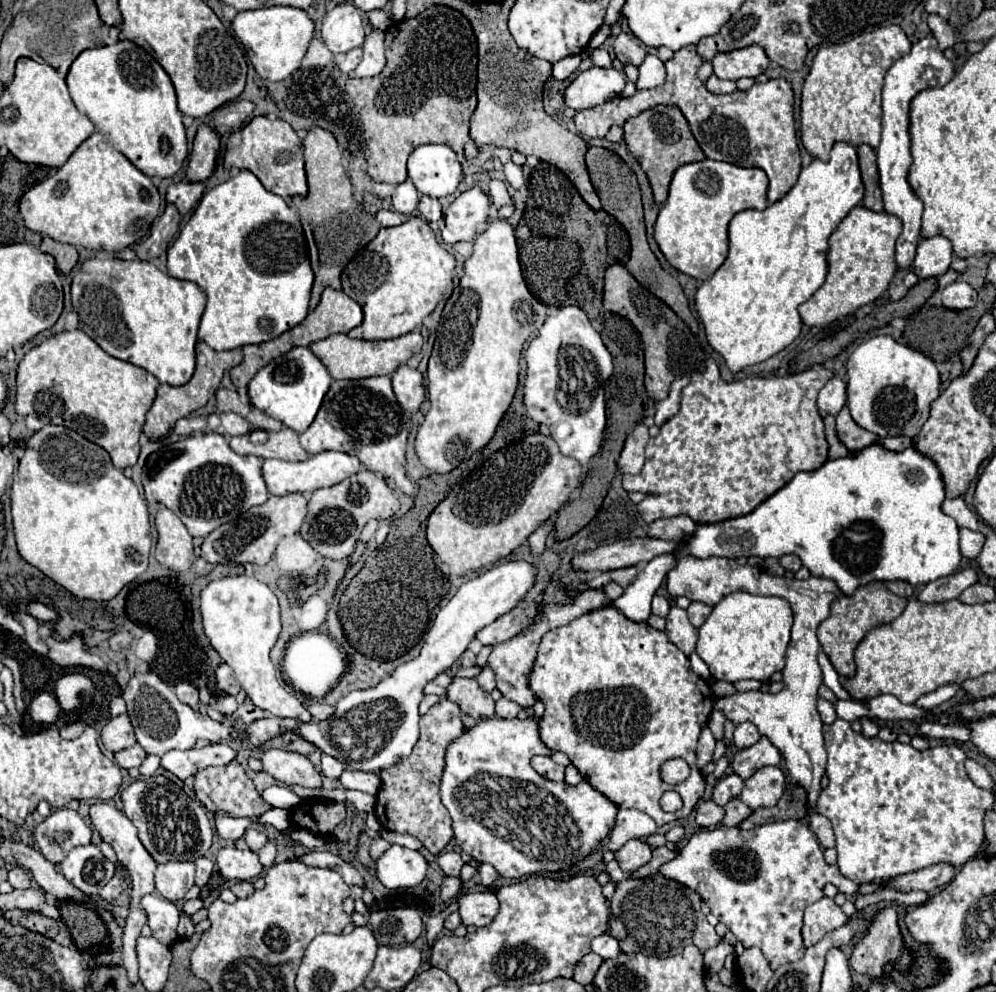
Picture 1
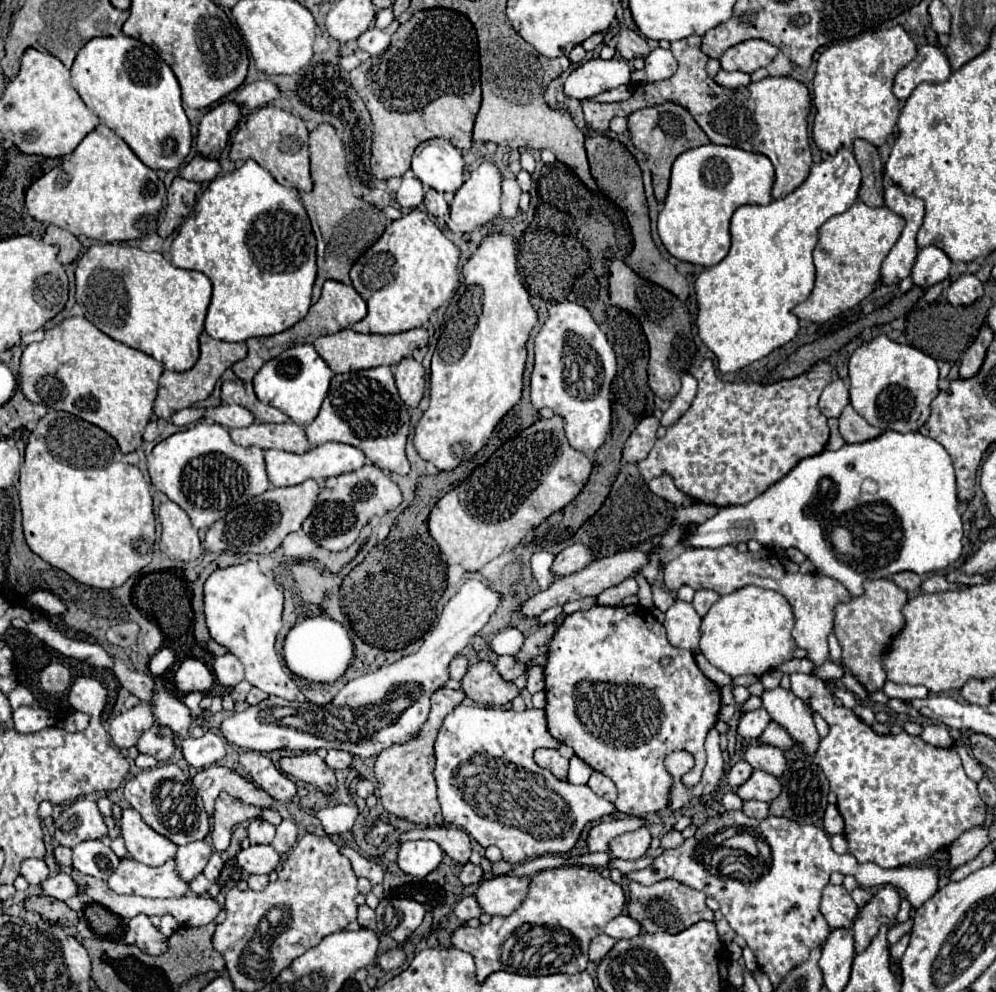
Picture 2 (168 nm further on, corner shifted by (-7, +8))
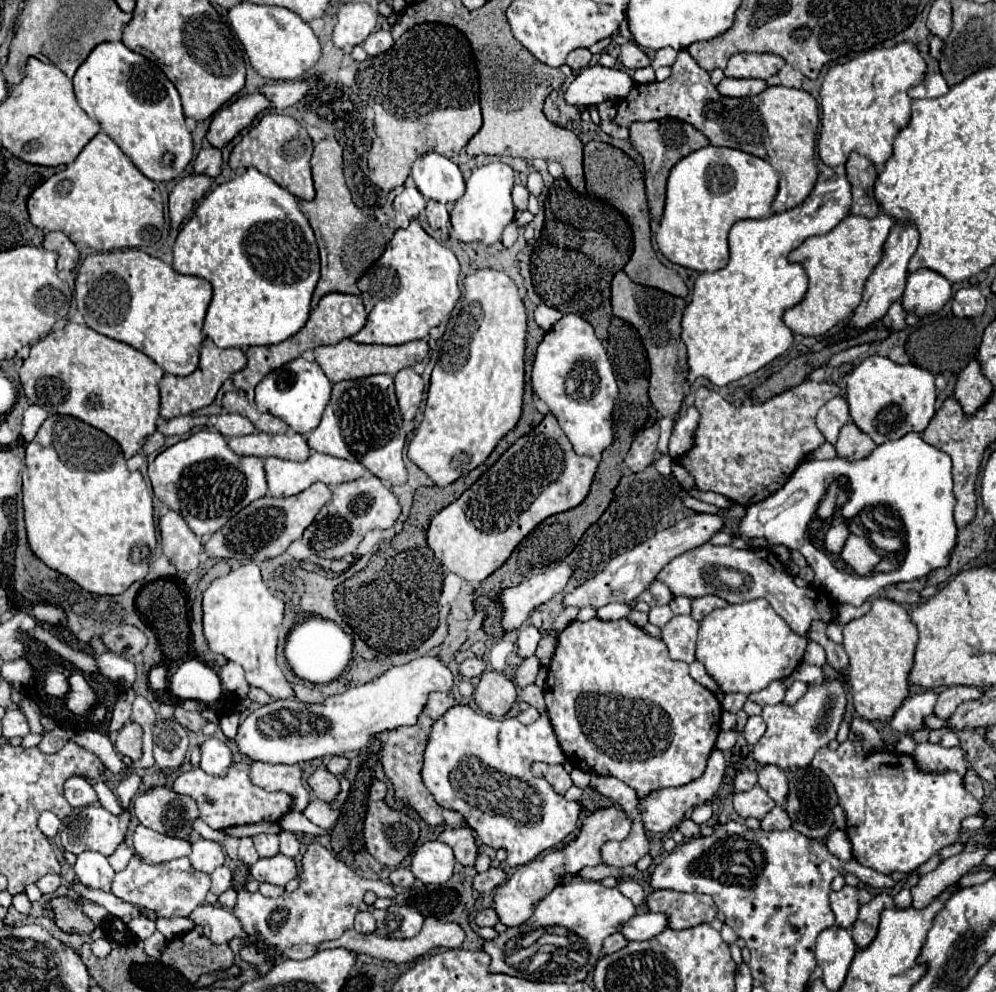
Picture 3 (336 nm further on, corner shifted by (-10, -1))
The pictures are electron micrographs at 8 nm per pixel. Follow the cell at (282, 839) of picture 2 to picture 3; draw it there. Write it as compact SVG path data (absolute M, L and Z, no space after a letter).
M281 831L279 833L279 839L281 839L281 853L287 855L287 857L297 857L299 855L299 849L301 849L301 843L297 841L297 837L289 831Z

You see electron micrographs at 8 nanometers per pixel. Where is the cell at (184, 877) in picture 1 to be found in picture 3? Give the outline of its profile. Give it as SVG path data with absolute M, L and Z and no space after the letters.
M199 839L193 843L193 851L189 855L189 861L191 861L193 869L211 875L219 865L223 865L225 855L223 855L223 849L219 843Z

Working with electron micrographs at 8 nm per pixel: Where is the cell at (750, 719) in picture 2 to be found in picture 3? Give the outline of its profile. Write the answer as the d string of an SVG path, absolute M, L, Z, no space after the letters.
M761 715L749 717L749 721L747 721L747 725L745 725L745 731L743 731L747 743L749 743L749 745L755 745L755 743L763 737L763 733L765 733L765 721L761 719Z

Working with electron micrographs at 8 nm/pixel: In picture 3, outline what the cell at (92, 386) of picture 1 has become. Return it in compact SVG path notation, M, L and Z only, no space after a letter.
M67 323L63 329L51 331L49 335L33 343L31 355L25 359L19 371L23 391L31 403L47 409L49 413L71 415L89 423L91 427L97 427L99 431L107 433L121 445L127 459L139 453L143 441L151 437L157 429L159 381L163 379L163 375L165 371L145 353L133 349L127 343L109 339L87 325L77 325L77 323Z

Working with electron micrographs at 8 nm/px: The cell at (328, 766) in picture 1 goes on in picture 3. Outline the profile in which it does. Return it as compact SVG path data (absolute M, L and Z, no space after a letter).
M331 757L331 761L327 763L327 769L329 769L335 777L341 777L341 775L345 773L347 765L349 765L349 759L347 759L347 757Z

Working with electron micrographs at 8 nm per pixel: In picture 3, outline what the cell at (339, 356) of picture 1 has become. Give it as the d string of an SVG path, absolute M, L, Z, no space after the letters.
M343 339L337 345L321 345L315 349L315 361L321 365L325 375L329 377L331 383L343 381L343 379L361 379L377 373L387 373L387 375L397 375L405 367L413 367L417 361L427 357L429 345L425 339L419 341L409 341L403 345L361 345L351 339Z

